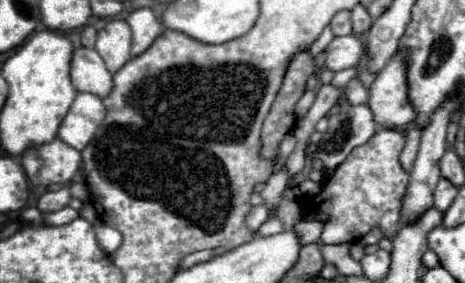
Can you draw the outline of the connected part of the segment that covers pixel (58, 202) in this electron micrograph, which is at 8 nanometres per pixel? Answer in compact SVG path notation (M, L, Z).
M63 186L63 188L55 190L55 192L45 192L45 194L39 198L37 208L39 208L41 212L55 212L55 210L67 206L69 200L71 200L69 186Z

